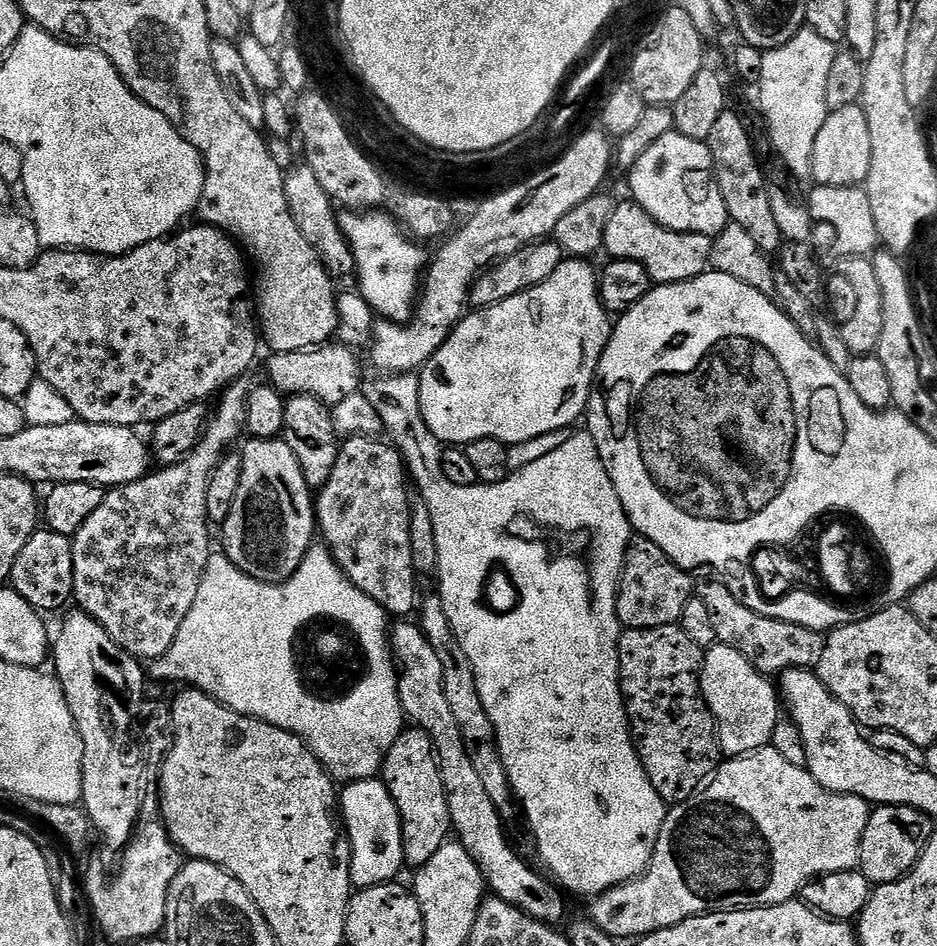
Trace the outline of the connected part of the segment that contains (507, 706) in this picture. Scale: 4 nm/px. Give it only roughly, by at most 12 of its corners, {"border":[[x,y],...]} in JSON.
{"border":[[419,375],[362,391],[565,893],[668,816],[620,695],[634,529],[587,430],[454,486]]}

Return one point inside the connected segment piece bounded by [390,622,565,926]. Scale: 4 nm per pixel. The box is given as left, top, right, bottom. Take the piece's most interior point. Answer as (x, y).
(477, 825)

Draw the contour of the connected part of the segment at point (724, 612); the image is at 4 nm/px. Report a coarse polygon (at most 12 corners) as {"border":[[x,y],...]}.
{"border":[[695,569],[694,596],[719,643],[761,674],[815,669],[825,637],[766,618],[721,573]]}

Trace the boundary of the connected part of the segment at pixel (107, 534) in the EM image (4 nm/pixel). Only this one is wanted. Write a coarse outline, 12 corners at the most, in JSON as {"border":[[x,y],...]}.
{"border":[[228,396],[195,448],[116,486],[74,537],[79,611],[156,660],[210,555],[208,476]]}

